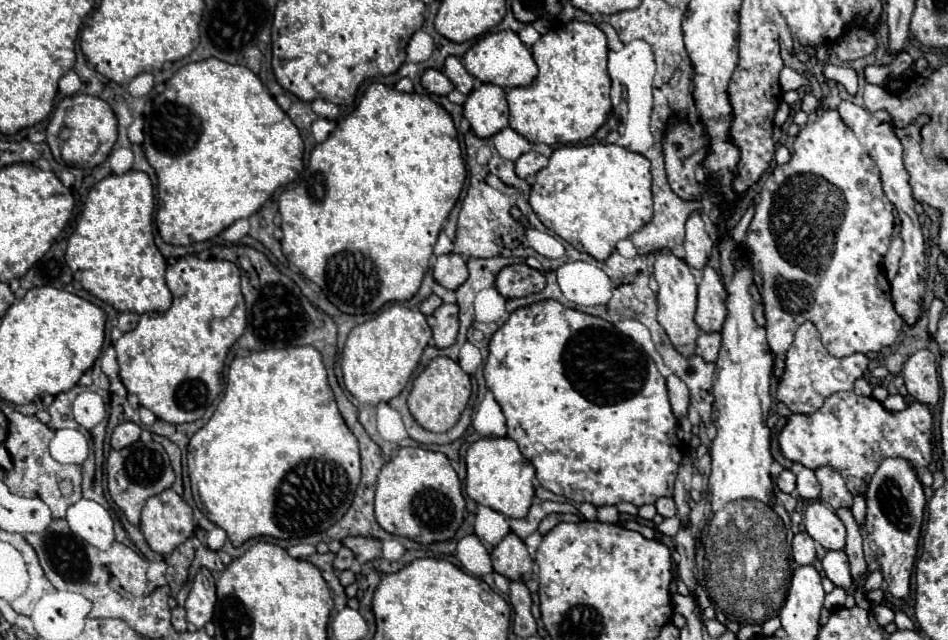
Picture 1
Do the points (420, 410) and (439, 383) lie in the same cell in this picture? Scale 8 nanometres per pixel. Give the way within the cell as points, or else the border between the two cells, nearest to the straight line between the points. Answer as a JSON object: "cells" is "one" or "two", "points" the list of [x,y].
{"cells":"one","points":[[431,406],[432,387]]}

